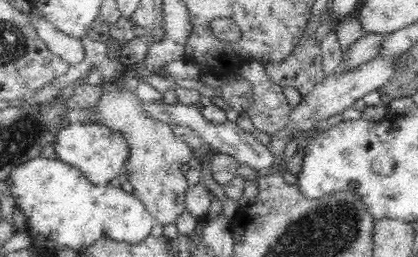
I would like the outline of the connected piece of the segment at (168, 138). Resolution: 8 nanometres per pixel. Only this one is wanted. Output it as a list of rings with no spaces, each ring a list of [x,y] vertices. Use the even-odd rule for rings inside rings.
[[[116,80],[105,82],[103,95],[92,107],[95,108],[97,124],[123,134],[129,146],[124,171],[128,173],[129,183],[133,185],[132,194],[146,205],[155,222],[165,226],[174,223],[177,216],[186,210],[185,193],[189,185],[181,165],[188,162],[197,151],[177,138],[171,125],[147,116],[141,103],[142,99],[137,96],[136,90],[119,91]]]

